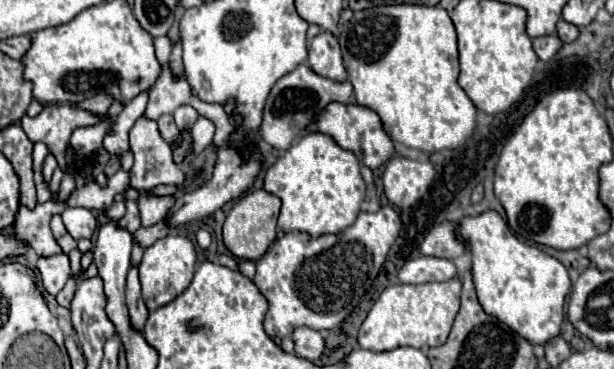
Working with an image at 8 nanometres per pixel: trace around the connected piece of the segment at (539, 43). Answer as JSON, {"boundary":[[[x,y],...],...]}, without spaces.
{"boundary":[[[555,34],[533,38],[533,50],[535,50],[535,54],[539,56],[539,60],[543,60],[543,62],[551,60],[561,46],[563,46],[563,42],[561,42],[559,36],[555,36]]]}

